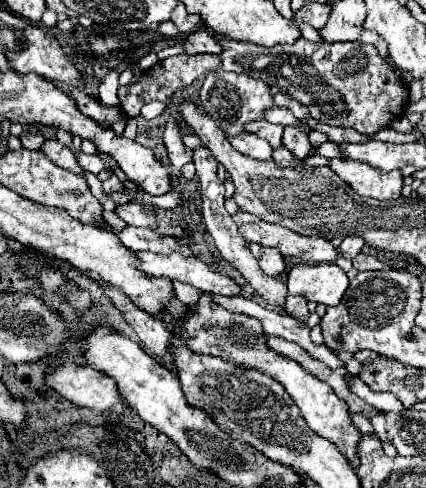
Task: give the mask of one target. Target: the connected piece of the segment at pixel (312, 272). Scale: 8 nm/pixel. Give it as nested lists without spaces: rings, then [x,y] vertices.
[[[335,263],[295,265],[287,275],[287,289],[291,295],[301,295],[307,301],[337,305],[349,287],[347,273]]]

